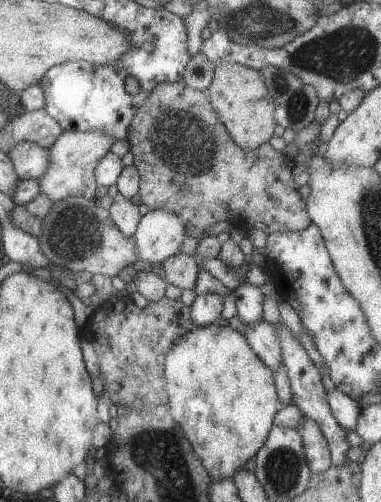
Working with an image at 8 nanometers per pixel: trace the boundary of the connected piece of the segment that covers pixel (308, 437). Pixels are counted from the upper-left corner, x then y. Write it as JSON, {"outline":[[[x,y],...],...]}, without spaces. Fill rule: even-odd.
{"outline":[[[301,418],[298,425],[298,434],[304,447],[304,456],[311,474],[324,472],[332,466],[326,439],[319,426],[313,419]]]}

